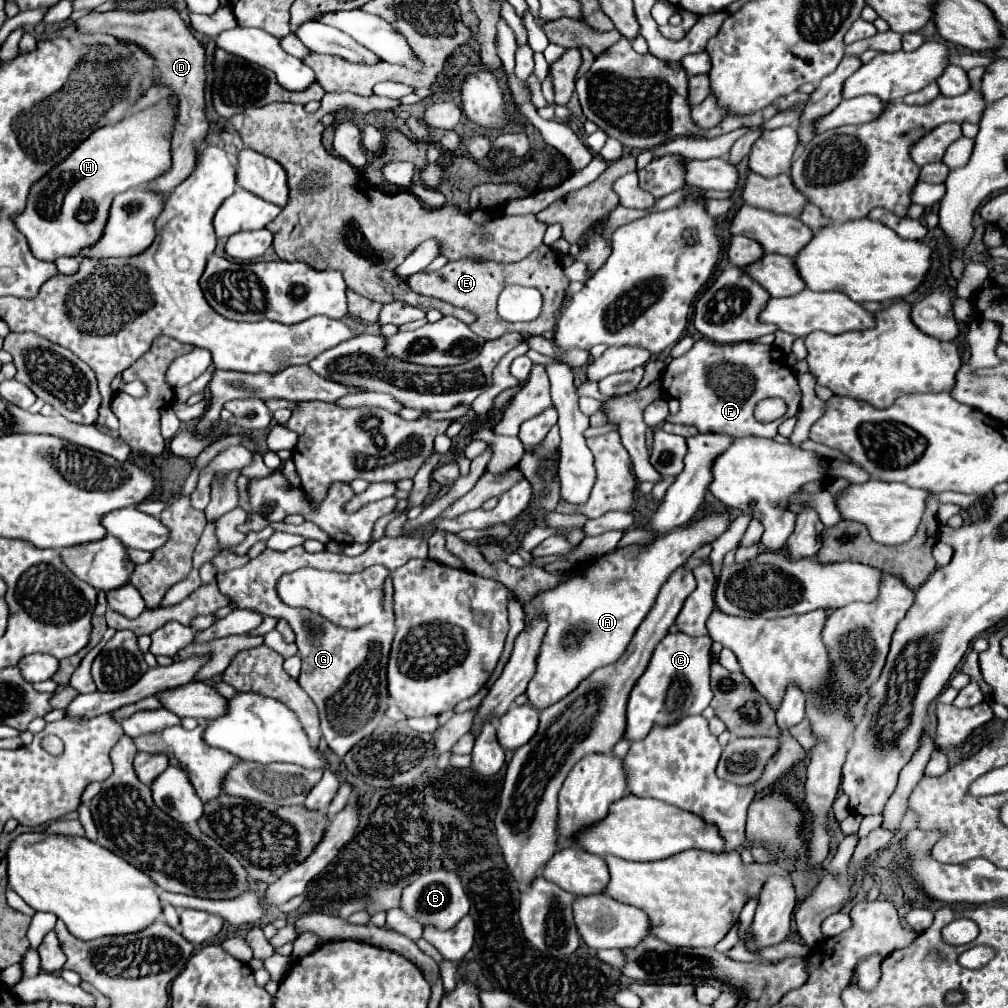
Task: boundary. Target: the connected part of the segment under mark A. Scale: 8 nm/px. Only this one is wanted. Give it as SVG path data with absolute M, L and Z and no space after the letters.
M711 512L693 524L681 526L657 538L647 548L633 544L615 550L603 556L599 564L575 570L569 574L565 584L559 584L555 590L543 592L525 604L527 620L537 612L543 612L549 620L543 646L537 656L537 672L527 686L529 704L537 710L545 710L573 692L577 684L589 678L597 668L617 660L631 642L635 628L653 608L669 574L683 566L697 548L715 542L731 526L731 522L729 512Z

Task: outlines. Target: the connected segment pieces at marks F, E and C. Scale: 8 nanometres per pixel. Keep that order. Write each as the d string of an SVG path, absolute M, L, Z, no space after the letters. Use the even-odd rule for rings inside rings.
M697 340L695 344L693 344L693 348L687 352L687 354L683 354L683 356L679 356L679 358L675 358L669 366L667 366L667 370L665 370L665 374L663 374L663 378L661 378L661 386L663 386L663 390L669 394L669 396L673 396L673 398L677 398L679 400L679 404L681 404L681 410L679 410L679 414L675 414L675 416L669 416L669 422L681 422L681 424L689 424L689 426L695 426L699 432L703 432L703 434L709 434L709 432L713 432L713 434L727 434L727 436L749 436L749 434L753 434L753 436L761 436L761 438L773 438L775 434L777 434L777 428L779 428L779 424L783 422L783 418L791 418L791 416L795 416L797 414L797 410L799 410L799 404L801 404L801 388L799 388L799 382L797 382L797 374L785 364L785 356L783 356L783 352L777 348L777 346L763 346L763 344L759 344L759 342L741 342L741 344L717 344L717 342L711 342L711 340ZM769 396L777 396L777 398L783 398L785 402L787 402L787 406L789 406L789 410L787 410L787 414L783 416L783 418L779 418L779 420L775 420L775 422L771 422L771 424L763 424L763 422L757 422L755 420L755 416L753 416L753 410L755 410L755 406L757 406L757 402L761 402L761 400L765 400L765 398L769 398Z
M541 244L541 248L533 250L529 256L525 256L519 262L513 264L499 264L493 260L483 260L483 258L461 258L457 262L447 262L443 268L437 272L429 274L413 274L407 279L410 288L423 294L423 296L433 296L443 302L449 302L453 306L465 308L477 316L477 320L469 326L477 336L483 336L485 340L495 340L503 336L505 332L519 332L519 334L531 334L539 336L547 330L553 330L557 324L557 314L563 306L563 290L567 288L567 278L563 276L563 268L559 264L559 256L555 250L549 246ZM509 284L519 284L519 286L533 286L543 294L543 310L541 316L529 324L509 324L497 316L497 298L501 290Z
M683 632L667 634L653 650L647 670L635 682L629 704L627 704L627 732L629 740L643 740L653 724L675 724L689 714L701 714L711 702L709 688L709 666L711 666L711 638L709 636L687 636Z

